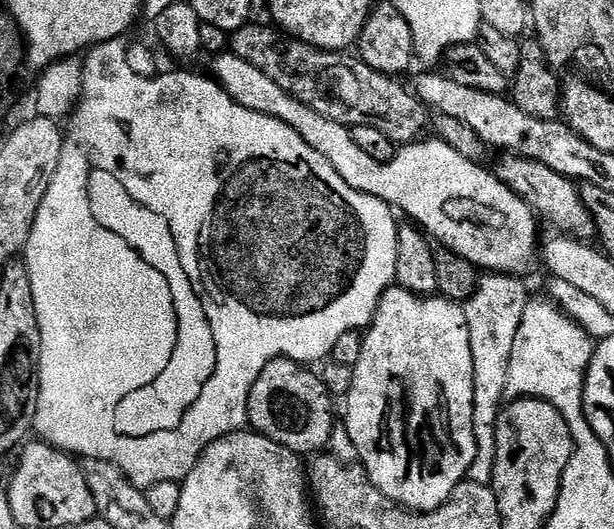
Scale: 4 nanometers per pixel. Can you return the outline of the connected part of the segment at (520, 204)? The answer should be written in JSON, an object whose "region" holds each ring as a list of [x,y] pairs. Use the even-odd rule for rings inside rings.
{"region":[[[223,52],[214,62],[212,77],[234,101],[239,102],[244,108],[286,122],[296,133],[301,135],[307,144],[316,148],[333,164],[333,167],[340,172],[340,176],[349,186],[368,196],[376,196],[381,202],[389,204],[395,211],[401,212],[403,210],[410,217],[407,219],[421,227],[435,243],[446,246],[453,254],[464,256],[473,266],[478,267],[479,271],[522,276],[525,275],[525,270],[533,268],[537,258],[539,261],[539,219],[536,217],[536,211],[520,195],[508,189],[500,181],[497,173],[491,172],[487,167],[477,166],[472,160],[465,159],[448,144],[439,140],[411,142],[403,145],[390,162],[381,163],[368,156],[368,153],[364,152],[359,144],[356,144],[356,140],[351,134],[351,127],[336,124],[320,112],[308,108],[308,104],[304,104],[293,98],[288,92],[284,92],[284,88],[280,88],[280,84],[276,84],[276,80],[264,76],[264,72],[260,72],[260,68],[252,68],[252,64],[248,64],[248,60],[240,60],[240,56]]]}

